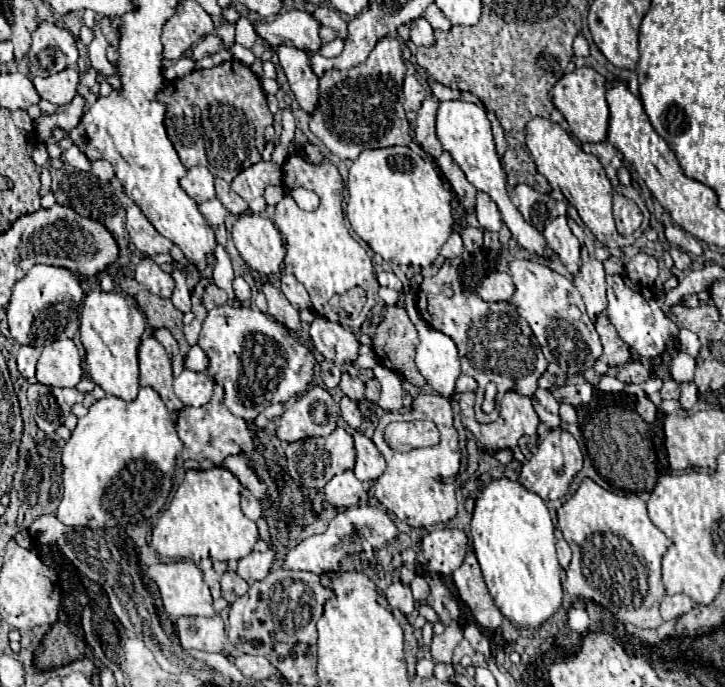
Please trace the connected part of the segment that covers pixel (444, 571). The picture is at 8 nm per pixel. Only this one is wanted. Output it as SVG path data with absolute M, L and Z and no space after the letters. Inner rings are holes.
M457 528L433 530L421 538L421 552L427 568L439 576L451 576L467 552L467 536Z

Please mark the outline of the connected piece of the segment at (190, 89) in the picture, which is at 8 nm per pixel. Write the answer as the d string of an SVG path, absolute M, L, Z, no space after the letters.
M229 60L209 70L193 70L179 80L167 82L167 86L157 94L157 100L167 104L165 128L183 166L193 168L201 164L209 168L215 178L223 178L225 182L231 182L245 166L253 164L251 154L257 148L257 128L269 126L273 122L273 114L267 108L267 96L261 88L259 78L239 60Z

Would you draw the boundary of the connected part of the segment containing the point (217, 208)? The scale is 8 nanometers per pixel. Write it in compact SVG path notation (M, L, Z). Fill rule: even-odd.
M215 198L215 200L209 200L209 202L203 202L199 204L199 210L203 214L203 218L207 220L207 224L213 228L213 226L221 226L223 224L223 214L227 214L227 210L223 208L223 204ZM217 216L217 218L215 218Z

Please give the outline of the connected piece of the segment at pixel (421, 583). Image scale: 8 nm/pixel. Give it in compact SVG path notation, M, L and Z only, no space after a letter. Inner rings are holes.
M417 576L417 578L411 582L411 590L413 590L415 600L417 600L421 606L427 606L427 598L429 598L429 586L427 586L427 582L425 582L421 576Z

